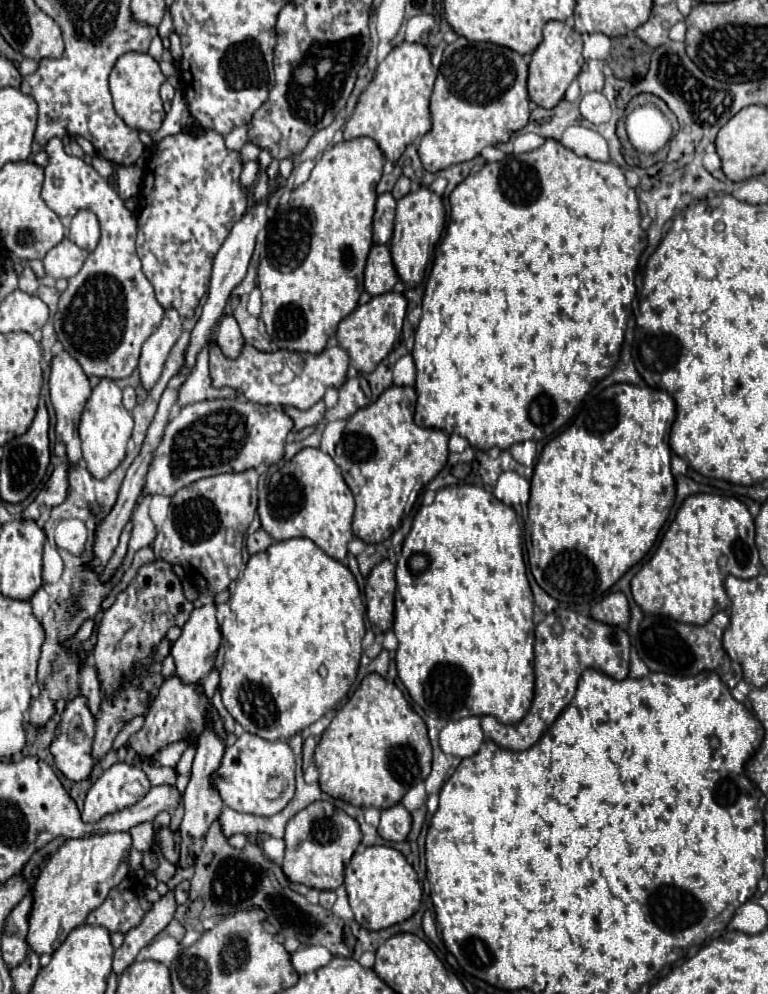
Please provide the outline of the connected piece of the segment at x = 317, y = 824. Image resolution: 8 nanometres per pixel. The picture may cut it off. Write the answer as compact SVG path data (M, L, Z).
M315 801L287 823L285 843L287 849L281 867L289 881L315 889L337 889L343 885L345 865L361 843L361 831L359 823L343 809L337 809L329 801Z

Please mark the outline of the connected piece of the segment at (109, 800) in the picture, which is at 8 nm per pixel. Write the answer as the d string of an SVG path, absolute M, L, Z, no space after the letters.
M115 763L89 789L81 819L85 823L97 823L101 817L137 803L149 789L151 783L141 767Z

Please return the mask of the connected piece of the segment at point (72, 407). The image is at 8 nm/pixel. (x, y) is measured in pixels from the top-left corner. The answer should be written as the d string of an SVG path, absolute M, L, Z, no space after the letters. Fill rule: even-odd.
M61 351L51 361L49 391L51 391L51 403L53 403L55 415L57 415L55 429L57 429L59 435L63 435L63 441L67 445L69 463L75 465L81 459L81 441L79 441L79 435L77 435L77 423L79 423L79 415L83 411L83 405L91 395L91 385L89 385L87 375L81 371L81 365L77 363L77 359L73 359L67 351Z

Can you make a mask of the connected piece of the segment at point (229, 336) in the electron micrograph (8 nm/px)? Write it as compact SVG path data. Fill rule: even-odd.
M223 317L221 319L215 343L221 347L221 351L227 359L237 359L237 355L243 349L243 337L241 337L239 325L233 317Z

